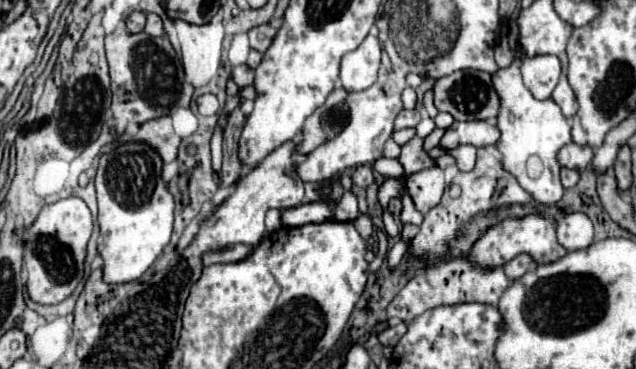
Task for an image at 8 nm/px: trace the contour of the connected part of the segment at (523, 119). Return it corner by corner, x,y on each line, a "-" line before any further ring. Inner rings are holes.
515,42
515,60
509,68
497,70
493,74
493,88
499,94
501,100
501,108
497,114
497,128
501,132
499,140
497,140
497,150
501,152
501,164
503,170
507,170
511,176
515,176
515,180
533,196
533,200
537,200
539,204
555,204
561,200
563,196
563,186
559,180
559,170
561,166
557,164
557,152
571,142
571,124
569,120
561,114
561,108
555,104
553,98
547,100
537,100
533,98
533,94
525,88
523,80
521,80
521,60
523,60
523,50
521,44
-
535,156
539,158
539,162
543,164
543,170
533,176
529,172
529,158

